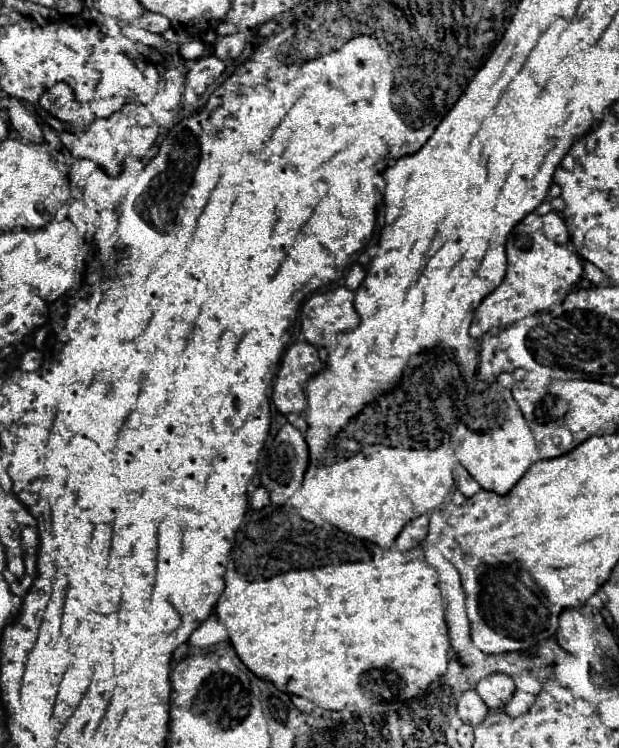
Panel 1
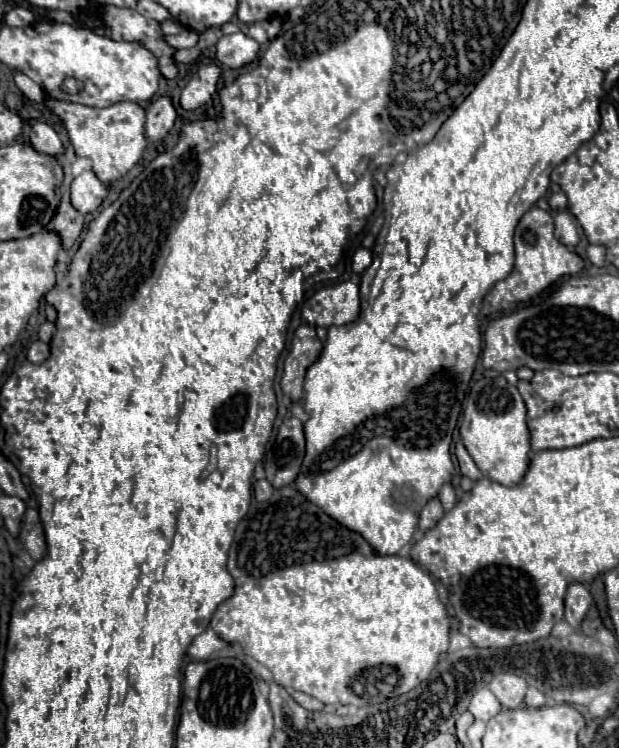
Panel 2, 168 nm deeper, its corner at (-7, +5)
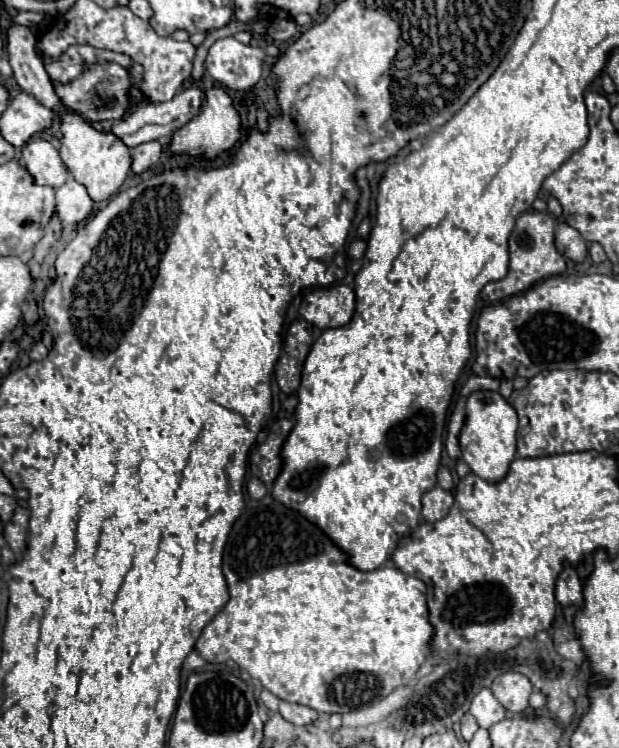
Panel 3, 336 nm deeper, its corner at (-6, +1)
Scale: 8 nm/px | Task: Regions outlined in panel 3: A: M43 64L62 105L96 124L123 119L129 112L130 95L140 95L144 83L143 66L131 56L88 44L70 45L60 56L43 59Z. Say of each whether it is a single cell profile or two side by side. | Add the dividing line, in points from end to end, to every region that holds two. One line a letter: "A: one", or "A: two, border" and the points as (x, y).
A: two, border (55, 85), (77, 78), (93, 63), (110, 62), (127, 72), (130, 94)

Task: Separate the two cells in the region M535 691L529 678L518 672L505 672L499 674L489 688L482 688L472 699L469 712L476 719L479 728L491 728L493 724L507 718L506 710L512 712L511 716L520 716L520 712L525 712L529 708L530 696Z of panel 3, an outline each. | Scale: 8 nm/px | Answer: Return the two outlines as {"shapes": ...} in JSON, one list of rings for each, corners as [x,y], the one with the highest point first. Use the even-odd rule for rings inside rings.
{"shapes":[[[[518,672],[499,674],[492,681],[491,692],[505,710],[512,712],[511,716],[520,716],[529,708],[530,696],[535,691],[529,678]]],[[[491,687],[482,688],[472,699],[469,712],[476,719],[479,728],[491,728],[493,724],[507,718],[504,706],[496,700]]]]}

